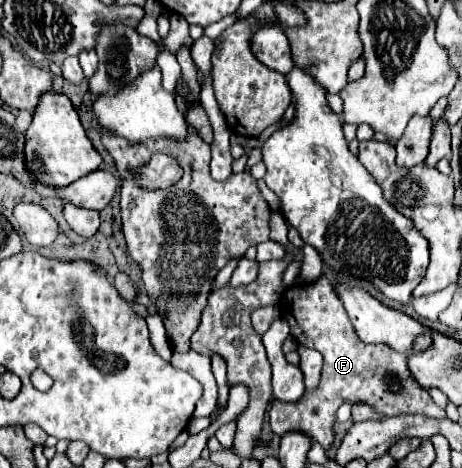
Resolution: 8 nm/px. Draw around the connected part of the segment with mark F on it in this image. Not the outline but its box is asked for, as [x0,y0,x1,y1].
[269,275,445,451]

